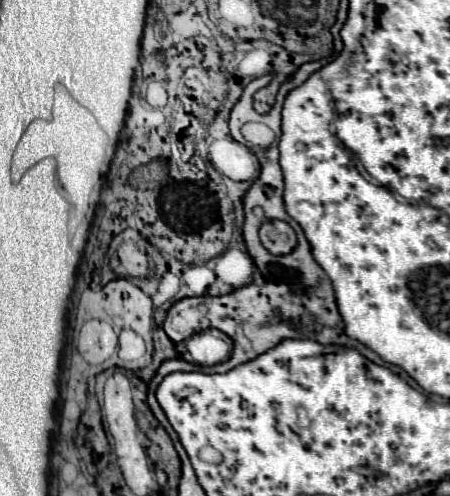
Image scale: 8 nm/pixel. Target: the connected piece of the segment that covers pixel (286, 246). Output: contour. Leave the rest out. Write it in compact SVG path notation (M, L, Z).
M266 221L260 227L260 239L270 253L290 253L296 245L296 233L286 221Z

